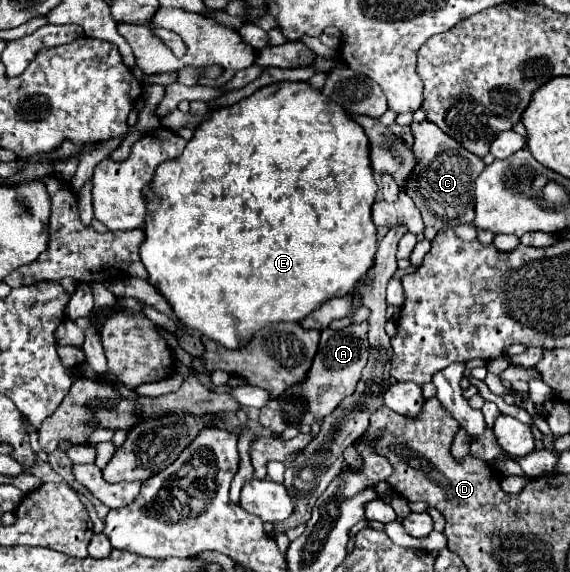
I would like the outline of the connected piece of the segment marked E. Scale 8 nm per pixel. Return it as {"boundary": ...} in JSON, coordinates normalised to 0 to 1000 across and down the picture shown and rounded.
{"boundary":[[[491,142],[446,159],[439,170],[379,191],[368,208],[354,212],[316,274],[288,281],[274,295],[274,309],[256,330],[260,376],[256,376],[256,418],[246,432],[246,449],[260,470],[263,495],[302,530],[312,558],[337,579],[365,586],[386,596],[400,610],[425,607],[442,586],[481,561],[530,561],[540,547],[554,544],[568,526],[582,519],[604,519],[621,509],[625,491],[642,481],[656,460],[660,442],[660,393],[653,390],[649,362],[656,355],[663,323],[646,278],[646,240],[632,219],[575,166],[551,156],[537,142]]]}

